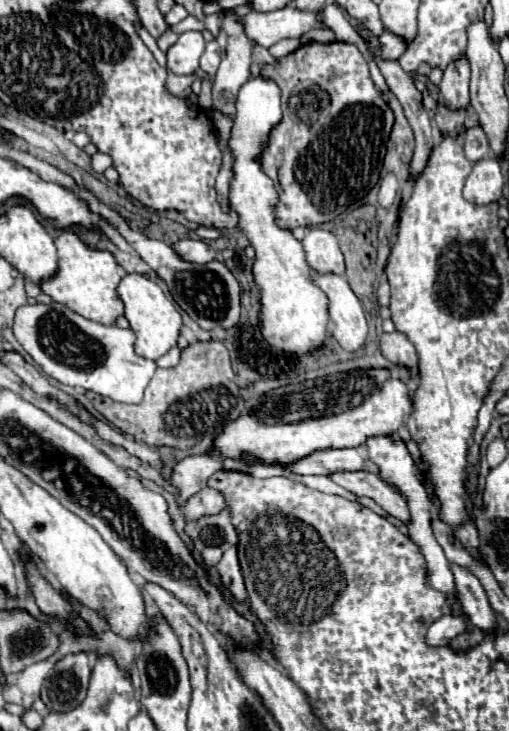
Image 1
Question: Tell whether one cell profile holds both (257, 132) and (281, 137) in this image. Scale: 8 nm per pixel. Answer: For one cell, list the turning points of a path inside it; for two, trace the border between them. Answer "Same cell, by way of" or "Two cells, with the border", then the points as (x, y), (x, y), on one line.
Two cells, with the border (260, 73), (263, 76), (267, 76), (267, 78), (275, 79), (281, 89), (283, 117), (271, 132), (268, 146), (260, 157), (264, 173), (270, 177)

